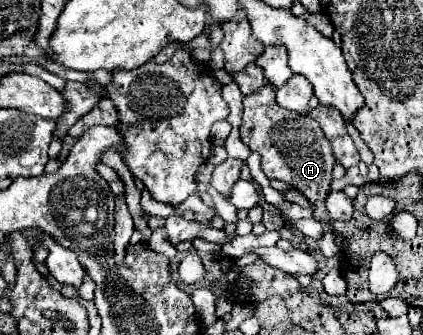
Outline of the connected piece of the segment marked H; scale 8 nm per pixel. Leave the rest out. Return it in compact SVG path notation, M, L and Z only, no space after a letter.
M264 85L264 89L260 89L260 93L252 93L252 95L246 95L244 97L244 115L242 115L242 123L240 123L240 139L242 139L242 143L244 145L248 145L252 151L256 151L256 153L260 153L260 157L262 157L262 171L266 173L266 177L268 179L280 179L280 181L286 181L290 187L294 187L294 189L298 189L300 193L304 193L306 195L306 199L310 199L316 207L314 207L314 217L316 219L320 219L320 221L326 221L328 225L330 225L330 229L334 231L334 227L332 227L332 221L330 221L330 217L326 215L326 211L324 211L324 199L326 199L326 195L328 195L328 191L330 191L330 181L332 181L332 167L334 167L334 157L332 157L332 149L330 149L330 143L328 143L328 139L324 137L324 133L320 131L320 127L318 127L318 123L314 121L314 119L310 119L310 117L306 117L306 115L302 115L302 113L296 113L296 111L288 111L288 109L280 109L278 105L276 105L276 101L274 101L274 87L272 85Z

